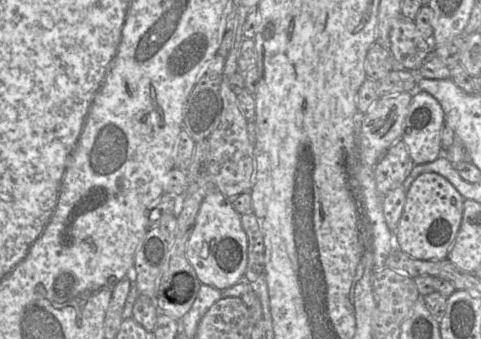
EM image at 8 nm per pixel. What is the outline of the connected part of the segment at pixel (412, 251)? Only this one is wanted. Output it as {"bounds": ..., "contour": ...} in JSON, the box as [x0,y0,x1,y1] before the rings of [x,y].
{"bounds":[394,172,464,260],"contour":[[[434,172],[420,174],[406,191],[403,212],[394,232],[397,249],[419,260],[447,259],[459,232],[464,200],[457,189],[443,176]]]}

